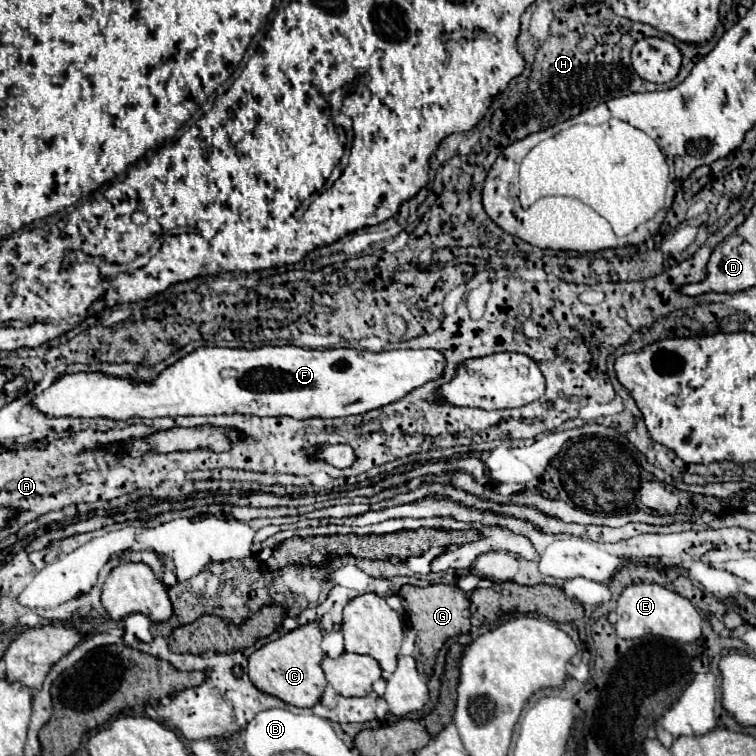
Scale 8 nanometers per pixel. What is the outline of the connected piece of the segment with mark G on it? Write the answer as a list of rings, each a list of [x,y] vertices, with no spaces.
[[[404,585],[398,591],[398,597],[402,601],[402,607],[408,613],[410,625],[416,631],[416,651],[414,659],[418,663],[418,671],[424,675],[432,673],[436,653],[444,645],[448,637],[468,633],[470,631],[470,611],[468,611],[468,597],[466,593],[456,585],[428,585],[428,587],[414,587]]]

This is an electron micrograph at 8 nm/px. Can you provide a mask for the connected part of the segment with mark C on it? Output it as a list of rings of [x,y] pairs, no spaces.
[[[310,621],[286,635],[266,643],[248,657],[248,677],[256,689],[276,695],[296,707],[312,707],[326,689],[326,677],[320,667],[324,651],[320,647],[322,631],[316,621]]]

